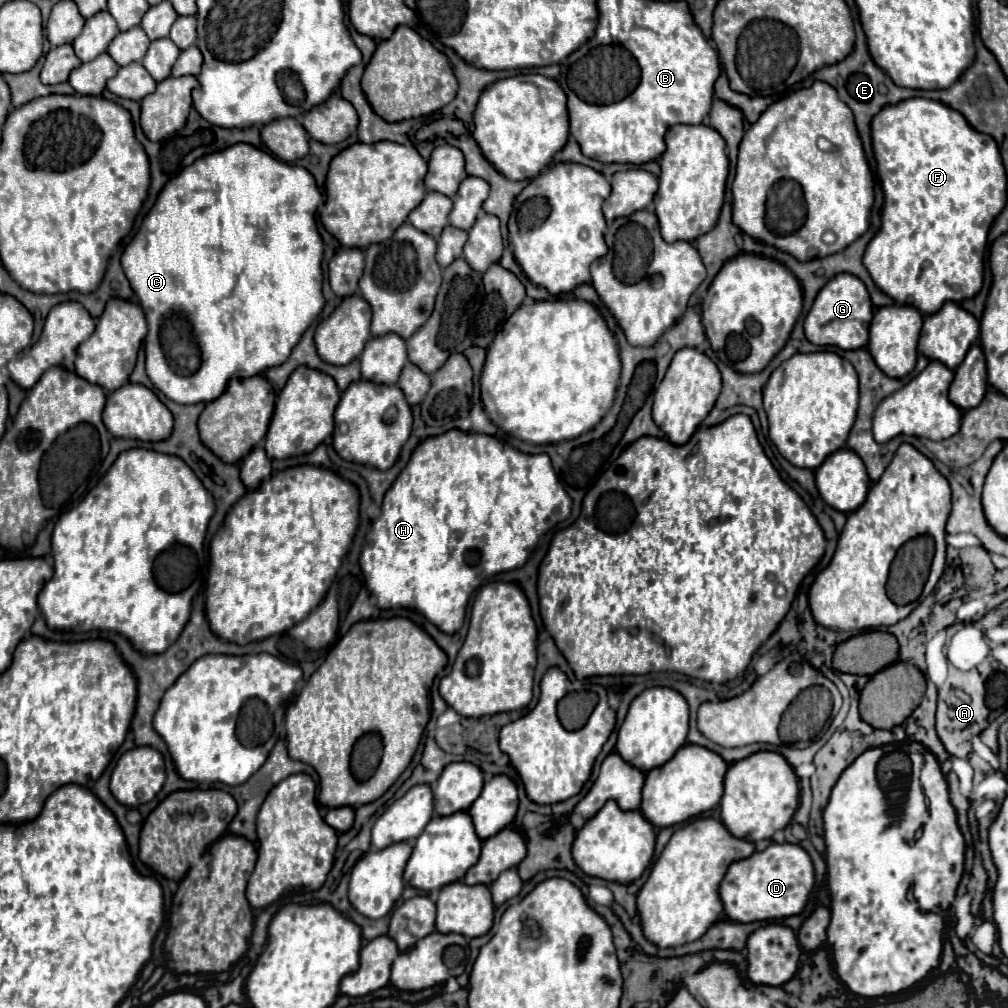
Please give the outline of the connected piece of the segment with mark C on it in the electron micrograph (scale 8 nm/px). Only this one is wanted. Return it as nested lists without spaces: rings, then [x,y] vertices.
[[[235,144],[221,152],[213,152],[195,160],[191,166],[183,168],[179,176],[169,180],[165,188],[159,192],[155,206],[151,208],[147,220],[143,222],[137,236],[125,248],[121,256],[123,272],[139,298],[139,304],[147,316],[149,332],[145,338],[145,354],[147,354],[147,376],[149,380],[173,402],[177,404],[197,404],[197,402],[211,402],[221,396],[233,378],[249,378],[255,374],[265,372],[265,368],[273,368],[283,364],[289,358],[289,352],[301,340],[303,332],[311,326],[311,322],[323,310],[323,240],[317,232],[315,224],[315,210],[321,202],[319,188],[315,178],[301,166],[287,164],[277,160],[275,156],[251,146],[251,144]]]

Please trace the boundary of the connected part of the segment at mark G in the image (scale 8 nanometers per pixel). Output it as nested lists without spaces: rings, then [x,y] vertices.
[[[837,274],[817,294],[807,318],[805,336],[817,346],[837,346],[841,350],[865,348],[869,340],[869,324],[873,318],[873,304],[865,284],[853,274]]]

